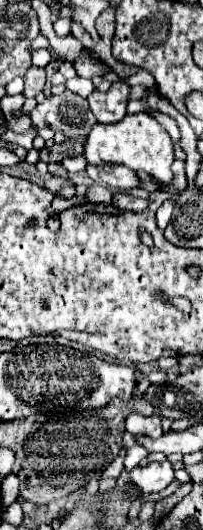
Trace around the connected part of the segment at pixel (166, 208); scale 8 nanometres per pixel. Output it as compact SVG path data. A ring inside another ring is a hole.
M165 200L165 202L159 206L159 210L157 210L157 224L159 224L161 230L169 224L171 212L173 212L173 200Z

